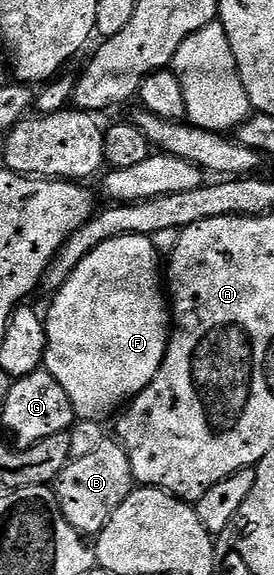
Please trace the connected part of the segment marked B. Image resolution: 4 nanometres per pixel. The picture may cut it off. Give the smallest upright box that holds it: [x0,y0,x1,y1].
[54,438,134,537]

